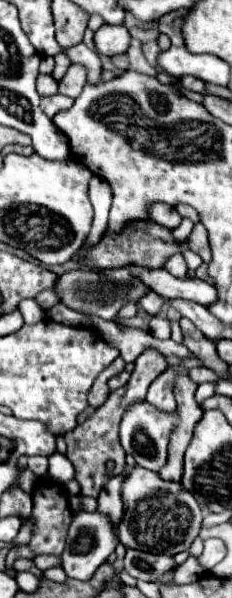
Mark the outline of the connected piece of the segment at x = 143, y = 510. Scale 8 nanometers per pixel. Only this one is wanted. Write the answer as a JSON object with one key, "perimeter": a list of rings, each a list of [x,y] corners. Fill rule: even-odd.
{"perimeter":[[[134,466],[122,484],[124,516],[118,528],[118,538],[126,548],[142,552],[178,554],[190,548],[202,526],[202,510],[196,498],[176,482],[162,480],[156,472]]]}

